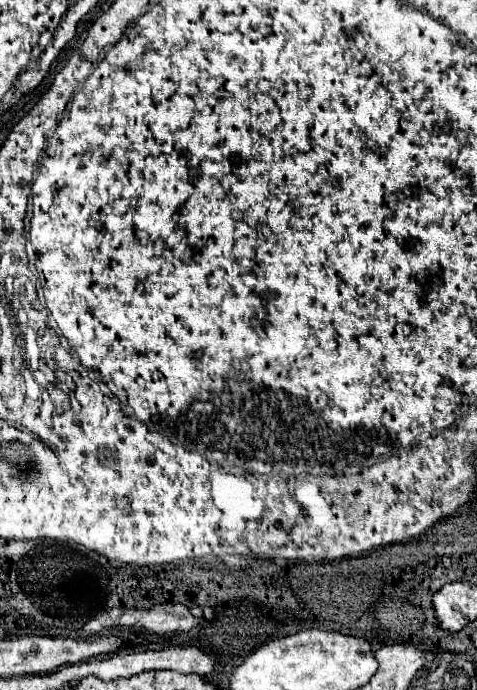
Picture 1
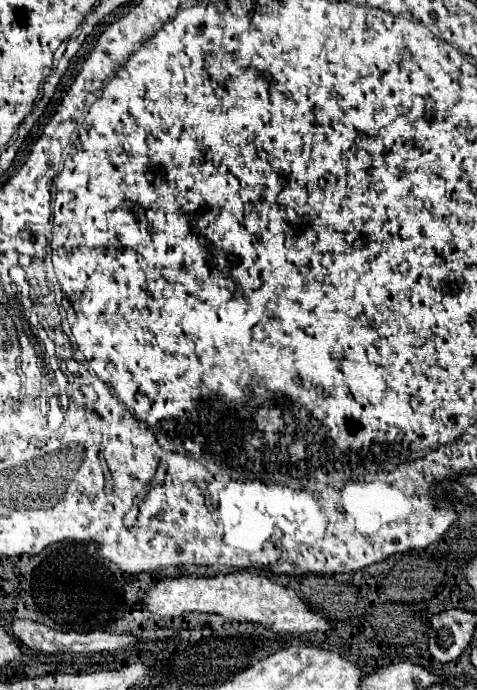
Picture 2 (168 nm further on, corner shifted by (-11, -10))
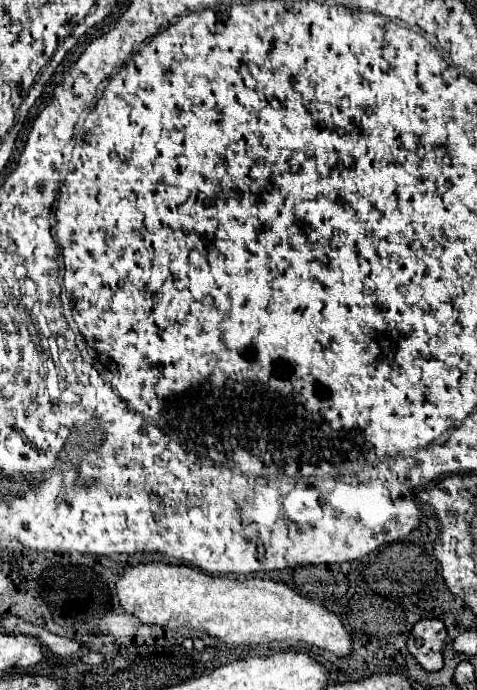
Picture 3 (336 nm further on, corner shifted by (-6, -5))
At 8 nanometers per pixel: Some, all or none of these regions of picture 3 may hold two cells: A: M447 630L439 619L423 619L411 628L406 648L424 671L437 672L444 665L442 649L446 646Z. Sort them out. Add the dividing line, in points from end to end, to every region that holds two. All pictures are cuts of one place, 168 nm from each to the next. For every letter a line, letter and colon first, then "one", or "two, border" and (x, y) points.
A: one

